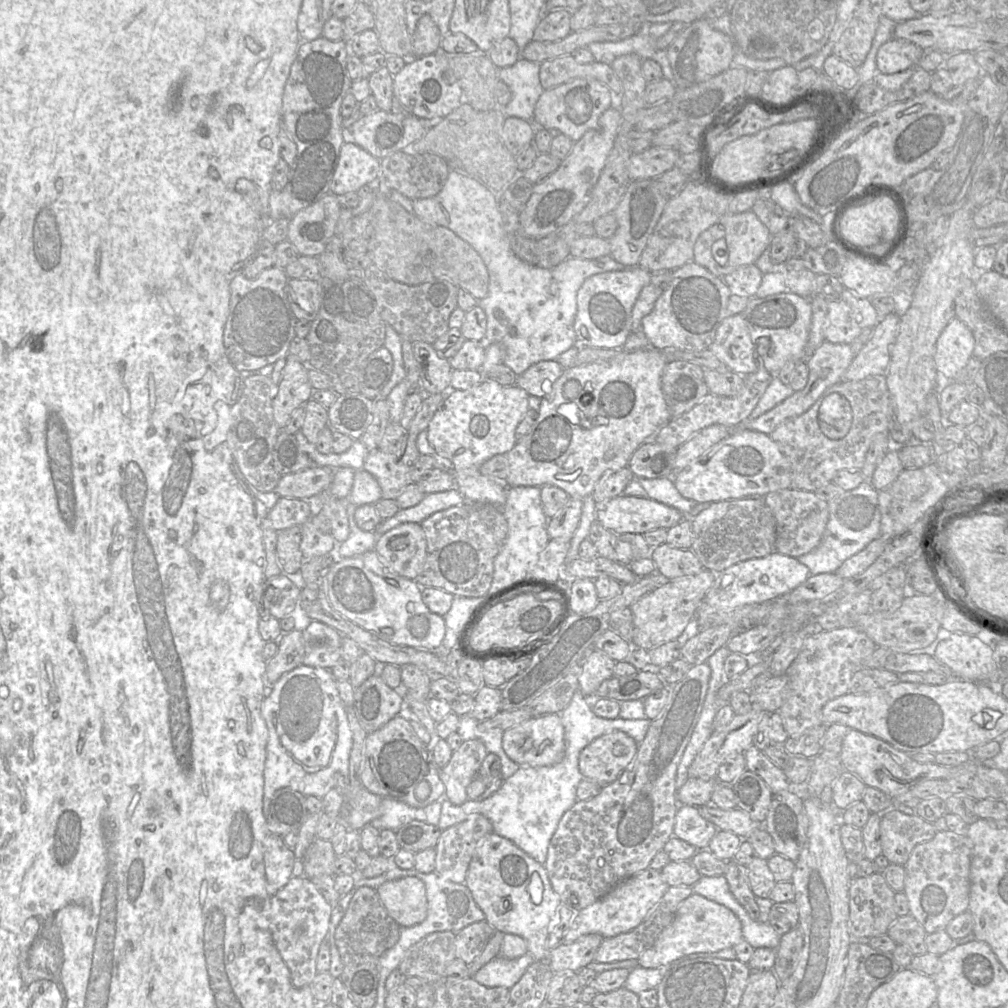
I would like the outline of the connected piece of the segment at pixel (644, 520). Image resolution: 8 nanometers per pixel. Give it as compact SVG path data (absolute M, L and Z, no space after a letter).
M620 495L598 506L596 521L616 535L644 534L680 523L685 516L677 509L650 498Z

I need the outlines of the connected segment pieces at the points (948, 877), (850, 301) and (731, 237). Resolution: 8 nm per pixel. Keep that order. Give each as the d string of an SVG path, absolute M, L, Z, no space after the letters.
M950 830L936 832L927 842L916 845L904 865L904 890L909 914L924 928L927 934L946 929L959 914L969 908L971 888L971 860L973 842L965 832Z
M844 289L840 298L828 302L825 341L849 344L867 327L875 327L880 318L868 298Z
M752 210L738 214L726 213L720 220L700 234L694 244L693 262L706 268L717 277L735 269L754 264L770 245L772 235Z

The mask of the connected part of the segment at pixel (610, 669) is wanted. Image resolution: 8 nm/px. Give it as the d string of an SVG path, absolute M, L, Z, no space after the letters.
M593 650L584 658L581 675L578 679L579 690L589 699L595 698L595 692L601 683L614 676L616 661L605 652Z

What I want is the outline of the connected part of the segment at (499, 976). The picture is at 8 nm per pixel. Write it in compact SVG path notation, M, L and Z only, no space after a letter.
M529 953L515 959L507 959L498 955L474 974L473 978L486 987L510 989L534 961L534 957Z

